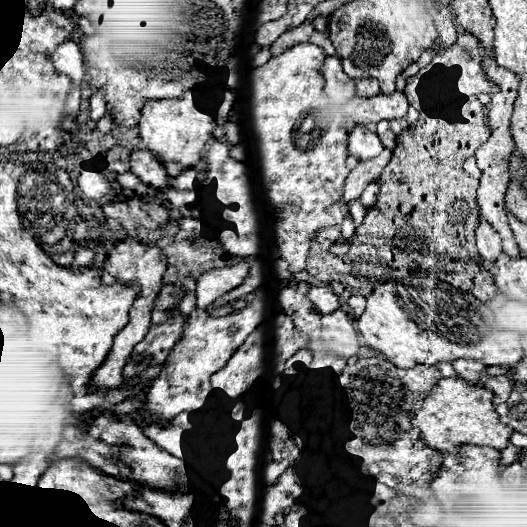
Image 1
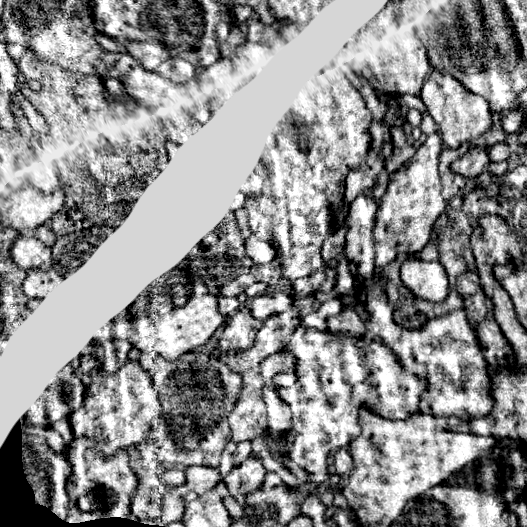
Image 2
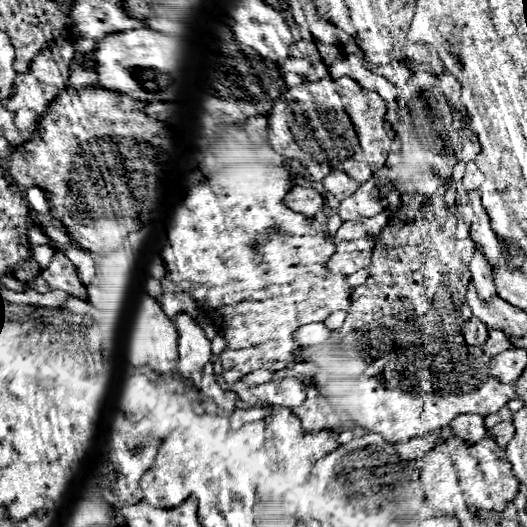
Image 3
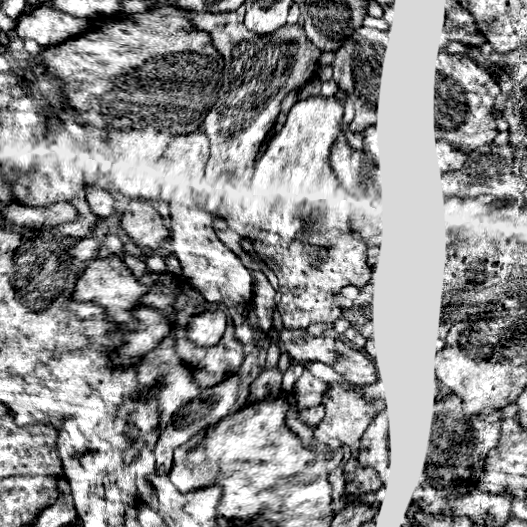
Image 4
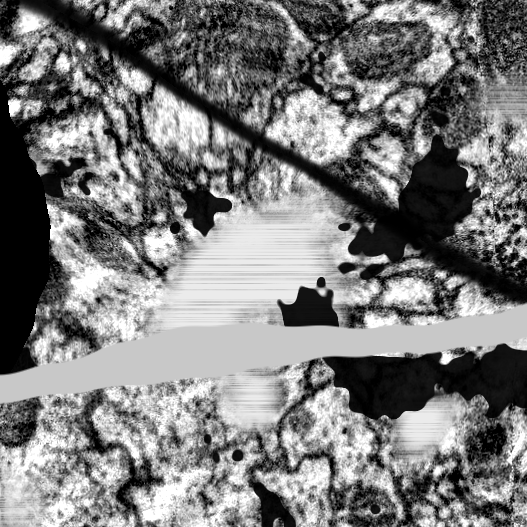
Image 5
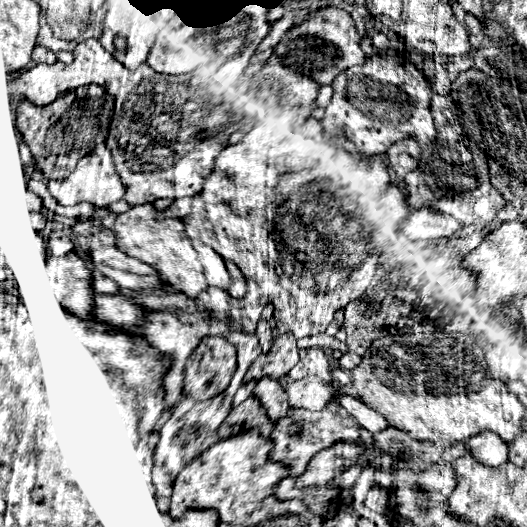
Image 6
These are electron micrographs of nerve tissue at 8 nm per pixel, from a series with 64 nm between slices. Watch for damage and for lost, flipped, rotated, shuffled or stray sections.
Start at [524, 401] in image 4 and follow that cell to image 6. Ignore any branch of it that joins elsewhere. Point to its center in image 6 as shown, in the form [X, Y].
[489, 449]

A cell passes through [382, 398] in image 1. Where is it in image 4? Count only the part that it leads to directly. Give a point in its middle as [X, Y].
[442, 456]

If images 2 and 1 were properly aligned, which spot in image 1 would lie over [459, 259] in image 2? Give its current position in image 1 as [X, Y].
[183, 268]

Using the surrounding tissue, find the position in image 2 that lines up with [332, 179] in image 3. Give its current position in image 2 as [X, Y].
[180, 61]

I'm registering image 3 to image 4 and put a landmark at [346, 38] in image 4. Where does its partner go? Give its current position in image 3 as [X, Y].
[272, 103]

